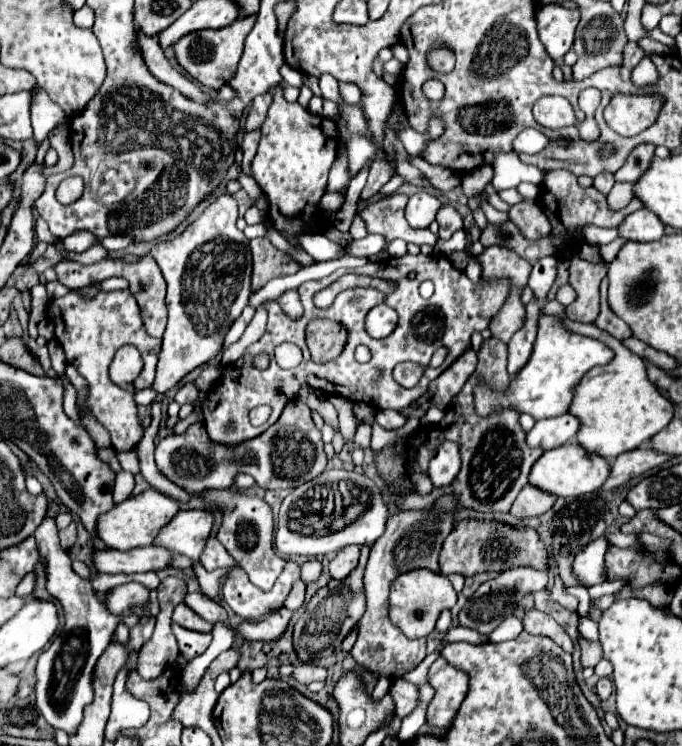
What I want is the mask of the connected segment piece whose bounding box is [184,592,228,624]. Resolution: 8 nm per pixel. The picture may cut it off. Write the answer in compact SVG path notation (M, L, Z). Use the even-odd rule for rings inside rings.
M188 592L186 598L184 598L184 604L186 604L188 608L192 608L198 616L202 616L204 620L208 620L208 622L212 622L212 624L222 622L222 620L228 618L224 606L212 602L208 596L204 596L204 594L200 594L200 592Z

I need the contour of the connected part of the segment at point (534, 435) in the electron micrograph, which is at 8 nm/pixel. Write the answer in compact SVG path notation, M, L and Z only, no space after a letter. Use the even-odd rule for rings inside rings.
M562 414L556 418L538 420L530 434L526 434L526 444L530 448L552 450L558 446L568 444L578 432L578 418L572 414Z

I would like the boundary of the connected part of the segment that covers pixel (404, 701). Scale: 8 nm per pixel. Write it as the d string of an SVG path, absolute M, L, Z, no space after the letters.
M396 678L390 686L390 694L394 696L394 702L396 702L396 716L398 718L404 718L408 716L416 704L418 704L418 688L402 678Z

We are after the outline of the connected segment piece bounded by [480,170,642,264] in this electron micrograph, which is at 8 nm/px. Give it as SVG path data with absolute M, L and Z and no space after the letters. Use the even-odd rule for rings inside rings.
M552 170L552 172L544 174L544 180L540 184L538 206L542 208L542 212L548 216L548 220L552 224L552 232L548 236L538 238L538 240L528 240L528 238L524 238L524 234L518 230L518 226L512 220L504 222L498 228L488 222L486 228L480 234L482 246L484 248L488 248L488 246L508 248L508 250L516 252L520 258L528 260L530 264L536 264L538 258L544 258L544 256L566 258L566 256L572 256L578 250L578 246L584 244L584 238L580 234L580 230L584 226L594 224L594 226L600 226L600 228L616 228L626 218L626 214L636 212L636 210L642 208L642 204L638 204L638 200L632 200L626 208L622 208L618 212L612 212L606 204L606 196L602 192L598 192L594 186L592 188L582 188L578 184L576 176L568 170Z

